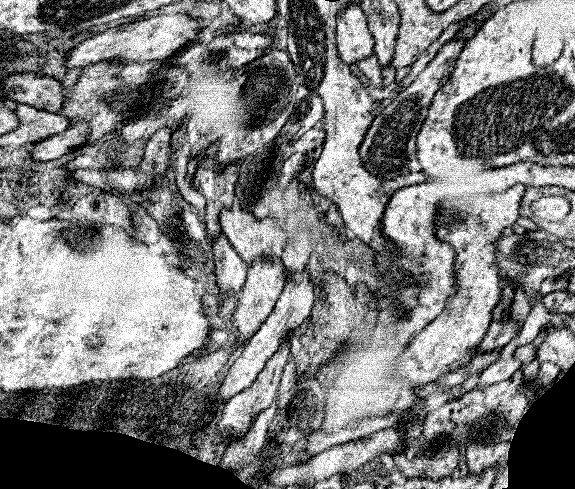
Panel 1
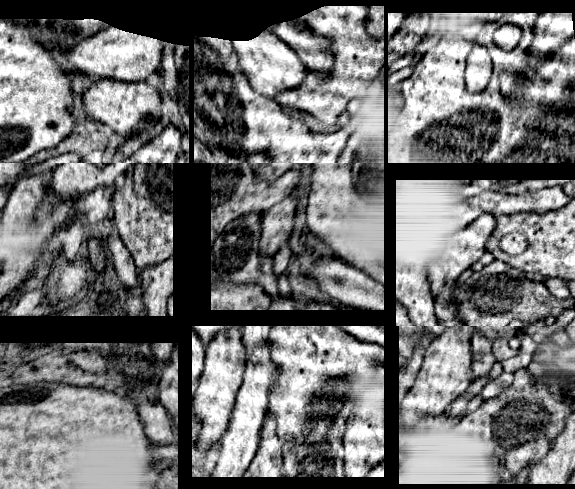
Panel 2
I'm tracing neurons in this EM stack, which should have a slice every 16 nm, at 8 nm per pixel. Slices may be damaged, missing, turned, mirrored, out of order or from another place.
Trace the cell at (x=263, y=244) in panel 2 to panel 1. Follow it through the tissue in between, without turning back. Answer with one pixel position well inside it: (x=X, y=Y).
(x=291, y=167)

